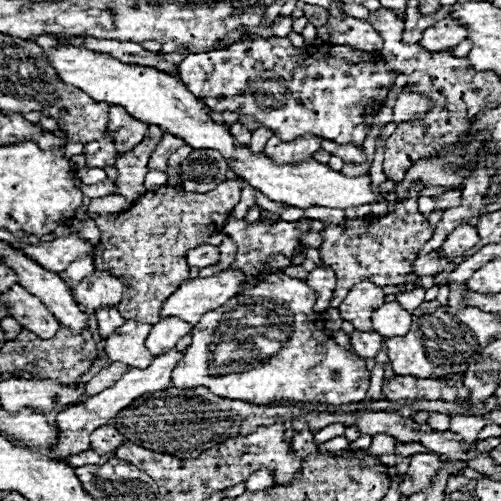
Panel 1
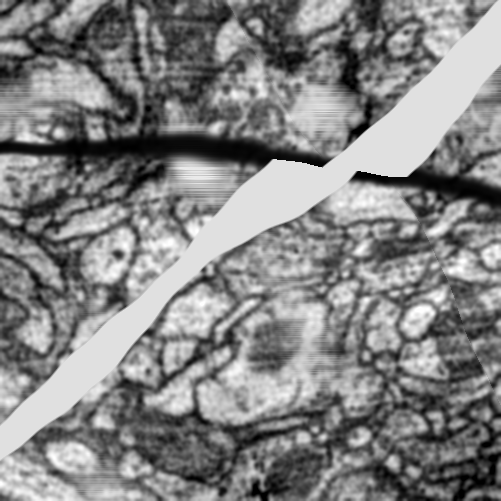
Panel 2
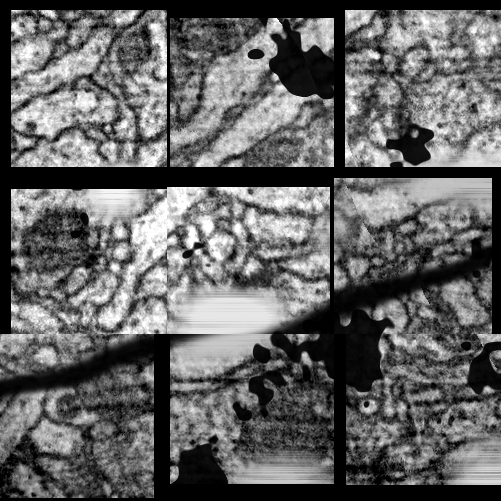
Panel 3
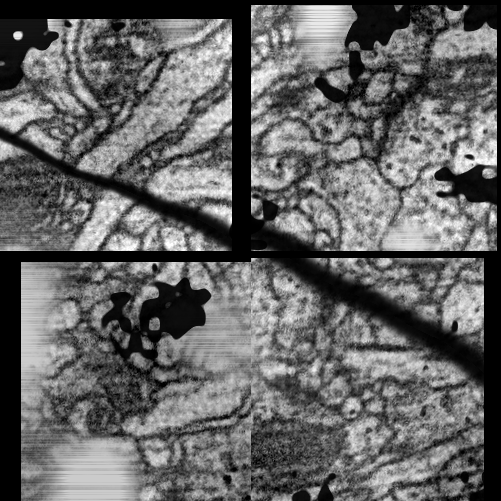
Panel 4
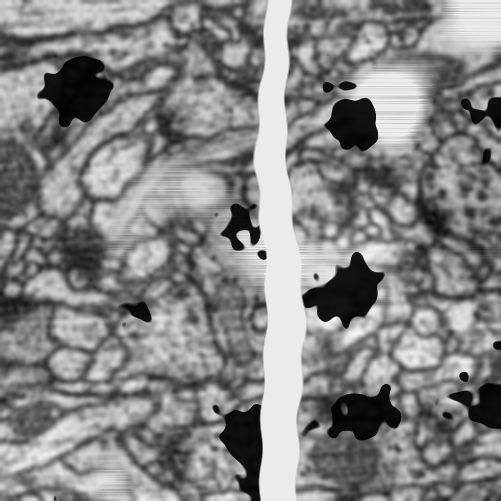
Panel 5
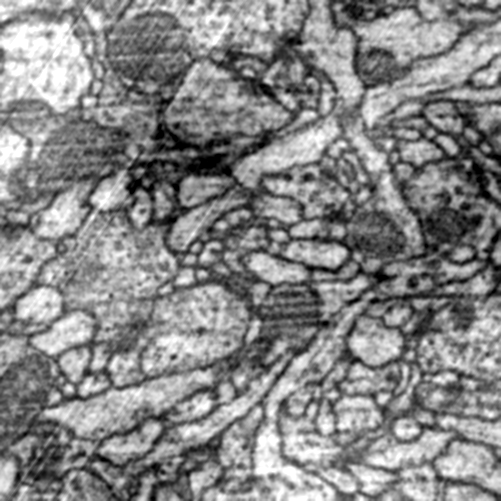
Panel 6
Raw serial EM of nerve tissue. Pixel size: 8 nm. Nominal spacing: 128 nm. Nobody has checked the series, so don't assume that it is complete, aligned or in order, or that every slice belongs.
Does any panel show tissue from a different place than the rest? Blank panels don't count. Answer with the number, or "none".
none

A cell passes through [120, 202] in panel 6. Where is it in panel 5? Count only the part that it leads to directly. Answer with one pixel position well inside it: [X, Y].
[109, 170]

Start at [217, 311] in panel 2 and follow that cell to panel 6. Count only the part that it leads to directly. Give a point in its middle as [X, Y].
[77, 328]

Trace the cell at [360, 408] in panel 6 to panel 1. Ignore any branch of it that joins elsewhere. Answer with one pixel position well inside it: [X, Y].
[364, 299]

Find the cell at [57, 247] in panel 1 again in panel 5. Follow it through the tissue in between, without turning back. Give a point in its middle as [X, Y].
[155, 211]

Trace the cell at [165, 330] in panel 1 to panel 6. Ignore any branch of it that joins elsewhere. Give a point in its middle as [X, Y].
[94, 383]

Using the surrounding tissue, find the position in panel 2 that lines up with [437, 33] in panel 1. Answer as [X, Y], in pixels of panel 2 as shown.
[414, 28]

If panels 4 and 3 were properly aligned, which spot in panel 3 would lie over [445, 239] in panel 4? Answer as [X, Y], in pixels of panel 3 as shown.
[452, 228]

